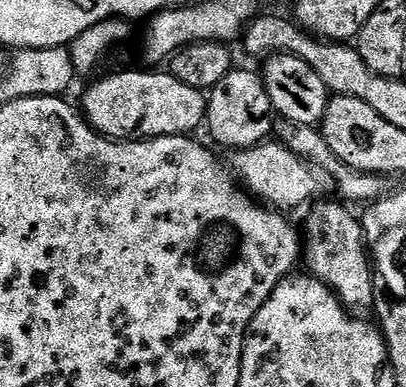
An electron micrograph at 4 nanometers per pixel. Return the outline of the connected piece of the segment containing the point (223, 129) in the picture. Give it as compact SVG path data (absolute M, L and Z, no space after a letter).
M235 67L231 69L214 89L209 90L206 98L205 128L210 128L210 137L218 145L229 151L250 149L261 145L266 137L275 132L276 114L272 107L272 99L268 99L268 91L264 87L261 76L250 69Z

